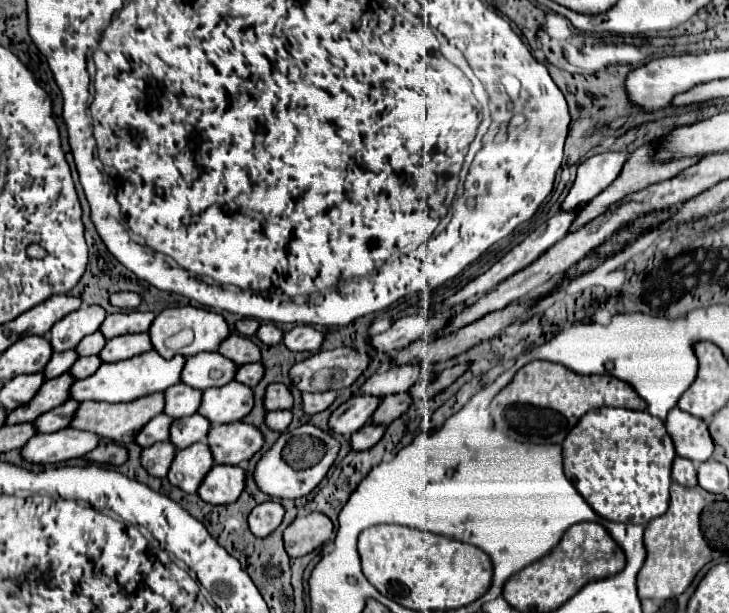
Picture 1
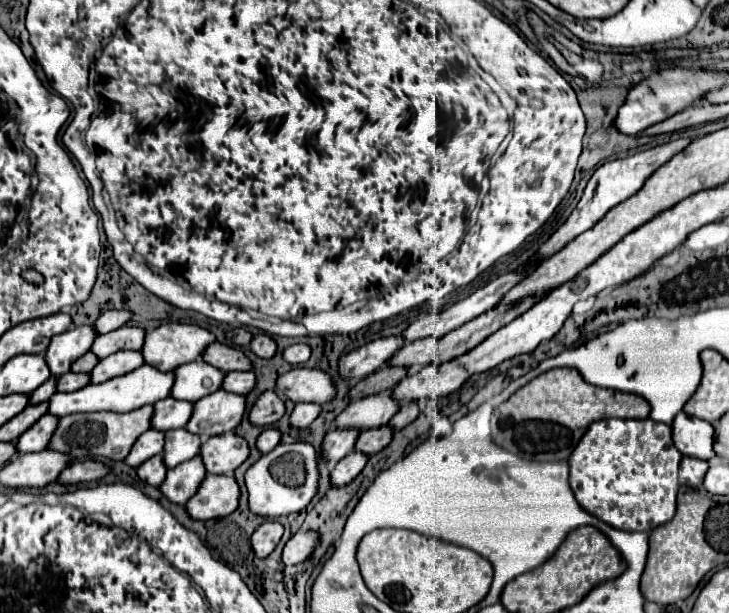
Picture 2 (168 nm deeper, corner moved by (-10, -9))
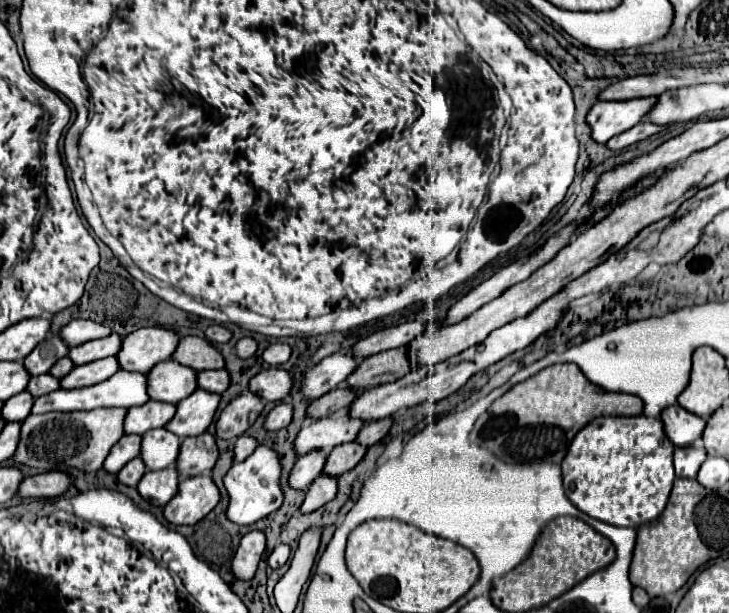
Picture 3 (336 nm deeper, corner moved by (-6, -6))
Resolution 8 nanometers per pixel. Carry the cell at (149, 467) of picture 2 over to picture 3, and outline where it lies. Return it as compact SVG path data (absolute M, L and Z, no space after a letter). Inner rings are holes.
M135 458L135 460L127 462L127 464L119 470L117 476L119 476L119 480L121 480L123 484L127 484L127 486L137 486L139 480L143 478L143 474L145 474L143 460L141 460L141 458Z

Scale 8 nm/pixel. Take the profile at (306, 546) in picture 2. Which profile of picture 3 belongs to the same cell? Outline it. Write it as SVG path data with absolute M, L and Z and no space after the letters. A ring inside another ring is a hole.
M279 544L273 552L271 552L271 556L269 556L269 566L271 568L281 568L285 562L287 562L287 558L289 558L289 554L291 554L291 548L289 546L283 546L283 544Z

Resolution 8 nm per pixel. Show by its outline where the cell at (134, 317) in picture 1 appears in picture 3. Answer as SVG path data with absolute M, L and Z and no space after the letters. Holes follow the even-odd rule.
M111 332L107 338L99 338L99 340L91 340L85 344L79 344L75 348L69 350L69 358L81 366L99 358L107 358L107 356L115 356L119 352L123 338L117 332Z

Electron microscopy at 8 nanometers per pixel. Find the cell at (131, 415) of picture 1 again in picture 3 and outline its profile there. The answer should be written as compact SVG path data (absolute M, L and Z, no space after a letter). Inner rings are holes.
M97 408L89 412L47 412L41 416L29 414L23 420L21 426L21 442L13 456L17 464L27 464L33 468L39 468L43 472L47 470L65 470L65 468L77 468L83 472L99 470L111 452L111 446L119 442L119 438L125 434L123 430L123 418L127 414L127 408Z

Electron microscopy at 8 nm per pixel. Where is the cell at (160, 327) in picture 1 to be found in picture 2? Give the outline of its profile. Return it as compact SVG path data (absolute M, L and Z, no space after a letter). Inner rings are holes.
M163 323L145 335L141 353L147 365L167 373L199 359L199 353L203 353L211 341L215 341L215 337L197 325Z

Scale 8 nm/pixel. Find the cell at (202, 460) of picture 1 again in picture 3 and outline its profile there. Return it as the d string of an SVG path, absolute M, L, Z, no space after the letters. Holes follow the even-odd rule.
M175 466L167 470L147 472L139 482L137 490L143 498L149 498L153 504L165 506L179 490L179 472L175 470Z

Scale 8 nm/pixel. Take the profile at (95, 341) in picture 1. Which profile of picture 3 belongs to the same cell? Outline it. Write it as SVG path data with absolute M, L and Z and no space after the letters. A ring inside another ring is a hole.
M65 356L65 358L61 358L61 360L59 360L51 370L49 370L49 374L53 374L55 378L63 378L63 376L69 374L73 368L75 368L75 364L71 362L69 356Z

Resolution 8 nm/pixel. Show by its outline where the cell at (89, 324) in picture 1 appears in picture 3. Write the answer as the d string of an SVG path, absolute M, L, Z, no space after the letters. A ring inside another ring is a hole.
M53 334L47 340L43 340L27 358L25 358L25 368L29 370L29 374L37 376L37 374L45 374L51 370L51 366L69 354L69 346L67 342L61 342L61 336Z

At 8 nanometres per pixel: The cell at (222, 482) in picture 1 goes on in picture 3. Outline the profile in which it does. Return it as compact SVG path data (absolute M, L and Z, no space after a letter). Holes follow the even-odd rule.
M193 476L185 478L179 484L179 492L165 506L165 518L175 524L197 524L203 520L221 500L219 488L211 476Z

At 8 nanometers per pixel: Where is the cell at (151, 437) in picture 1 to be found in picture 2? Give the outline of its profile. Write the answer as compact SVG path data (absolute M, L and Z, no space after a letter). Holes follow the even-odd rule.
M149 429L135 441L129 455L125 457L125 463L129 467L139 467L143 461L151 459L153 455L159 455L161 451L163 451L163 433Z

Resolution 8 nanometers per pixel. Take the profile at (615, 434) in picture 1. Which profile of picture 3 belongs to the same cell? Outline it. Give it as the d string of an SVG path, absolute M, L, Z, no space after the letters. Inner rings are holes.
M631 416L631 418L595 418L591 420L571 442L567 456L561 466L563 486L567 498L581 512L591 518L603 520L613 526L639 528L645 522L655 520L667 506L669 492L673 486L673 444L665 436L663 422L649 416Z

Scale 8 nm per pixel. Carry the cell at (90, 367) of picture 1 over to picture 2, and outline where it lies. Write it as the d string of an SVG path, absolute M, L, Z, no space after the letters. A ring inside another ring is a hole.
M63 373L55 381L57 391L79 391L81 387L89 385L89 373Z

